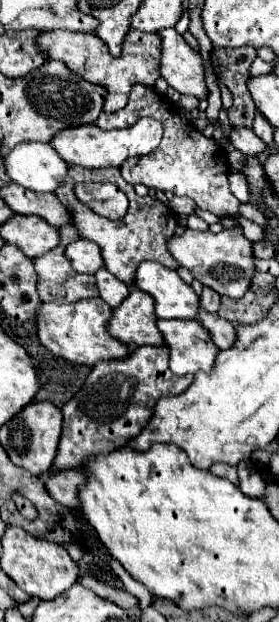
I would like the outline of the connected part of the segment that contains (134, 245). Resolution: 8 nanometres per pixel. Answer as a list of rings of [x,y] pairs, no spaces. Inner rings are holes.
[[[73,166],[69,170],[69,176],[67,176],[65,184],[61,184],[55,190],[55,194],[71,210],[73,224],[77,226],[81,238],[87,238],[87,240],[91,240],[91,242],[95,242],[95,244],[101,246],[105,268],[111,274],[115,274],[119,280],[123,280],[127,286],[133,286],[133,272],[145,260],[159,262],[159,264],[163,264],[167,268],[173,268],[173,270],[181,268],[181,266],[177,266],[177,260],[173,256],[169,256],[169,250],[167,250],[167,242],[169,242],[169,238],[173,238],[175,228],[179,226],[177,214],[169,206],[165,206],[161,200],[153,200],[151,196],[145,196],[145,198],[137,196],[135,190],[133,190],[133,186],[121,178],[119,168],[87,170],[87,168],[81,168],[81,166]],[[77,182],[111,182],[111,184],[119,186],[125,192],[125,196],[129,198],[129,210],[127,210],[125,218],[111,222],[107,218],[101,218],[97,214],[91,214],[91,210],[87,206],[83,206],[75,198],[75,194],[73,194],[73,186]]]

